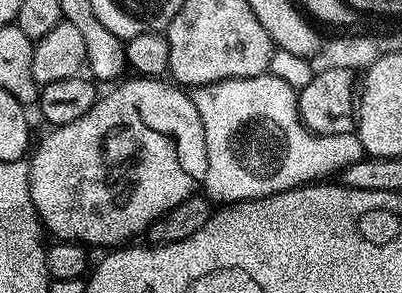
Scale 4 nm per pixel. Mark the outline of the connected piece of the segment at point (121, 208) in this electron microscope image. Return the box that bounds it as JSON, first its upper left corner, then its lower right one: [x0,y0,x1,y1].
[28,76,207,248]

